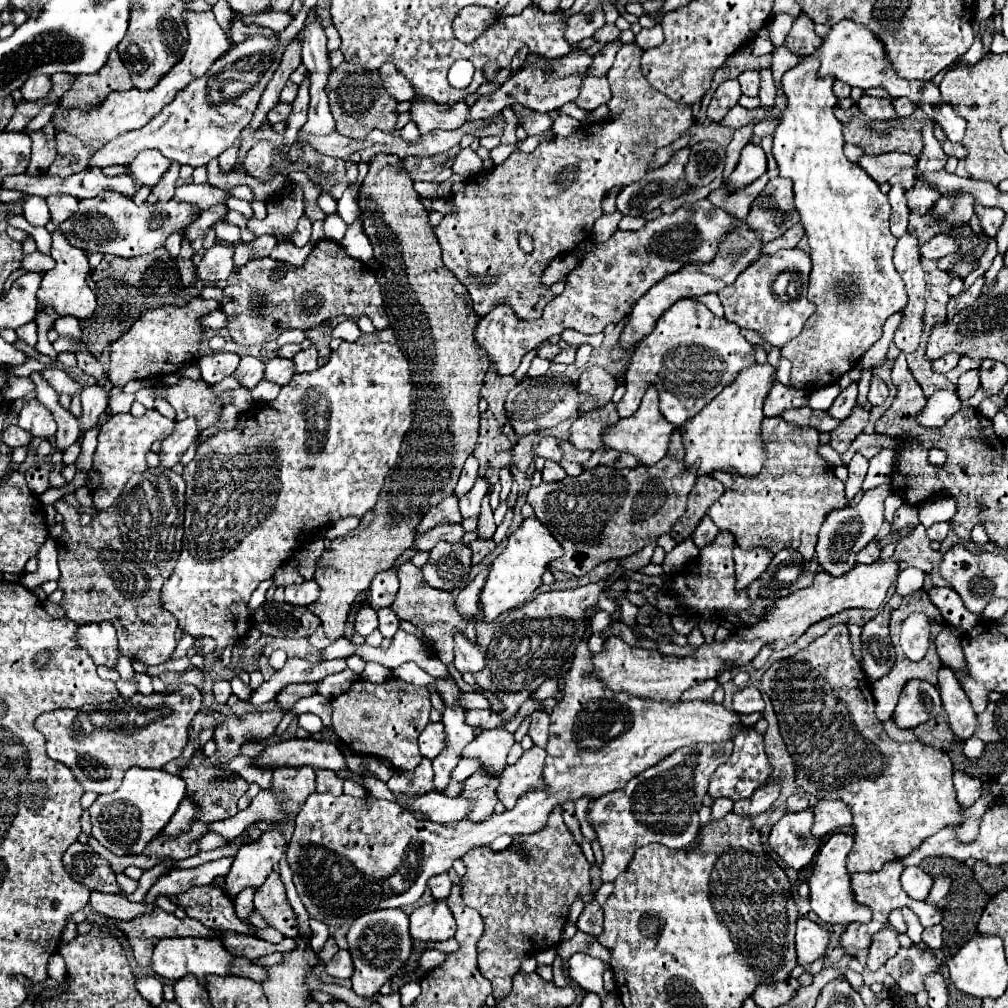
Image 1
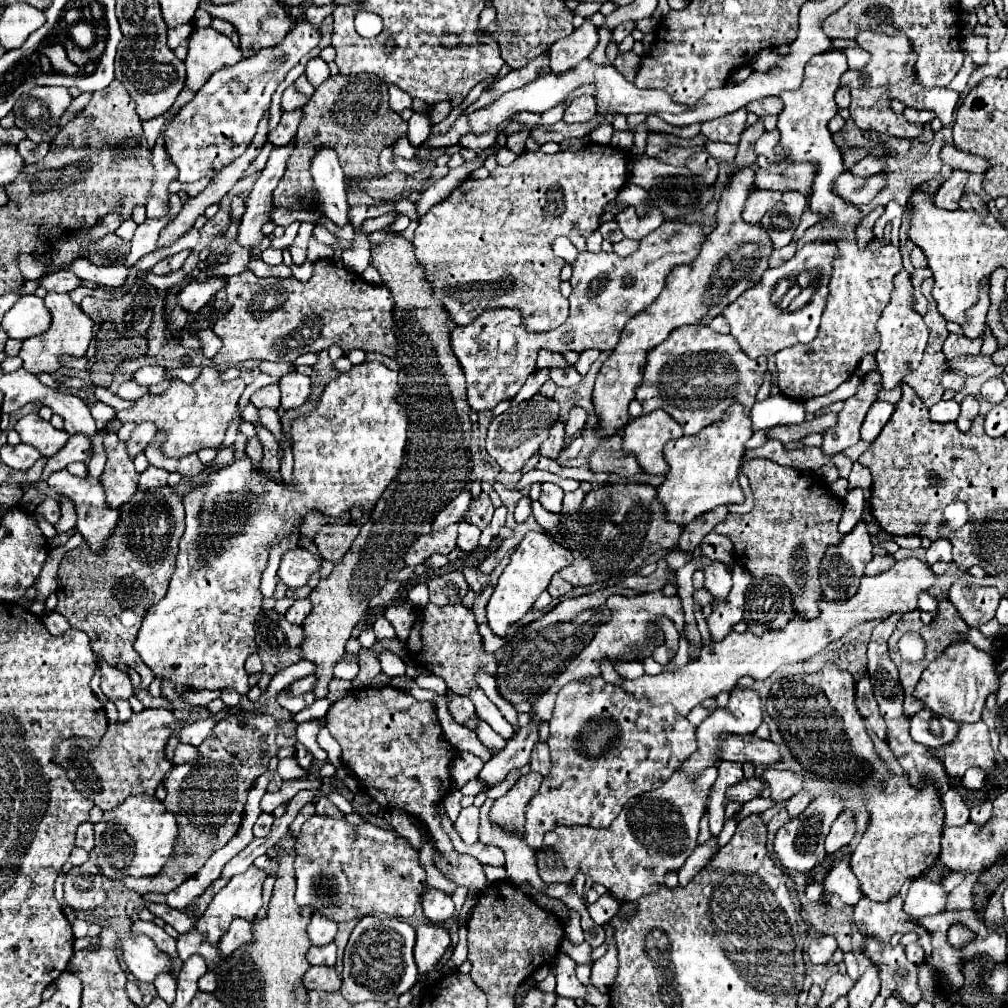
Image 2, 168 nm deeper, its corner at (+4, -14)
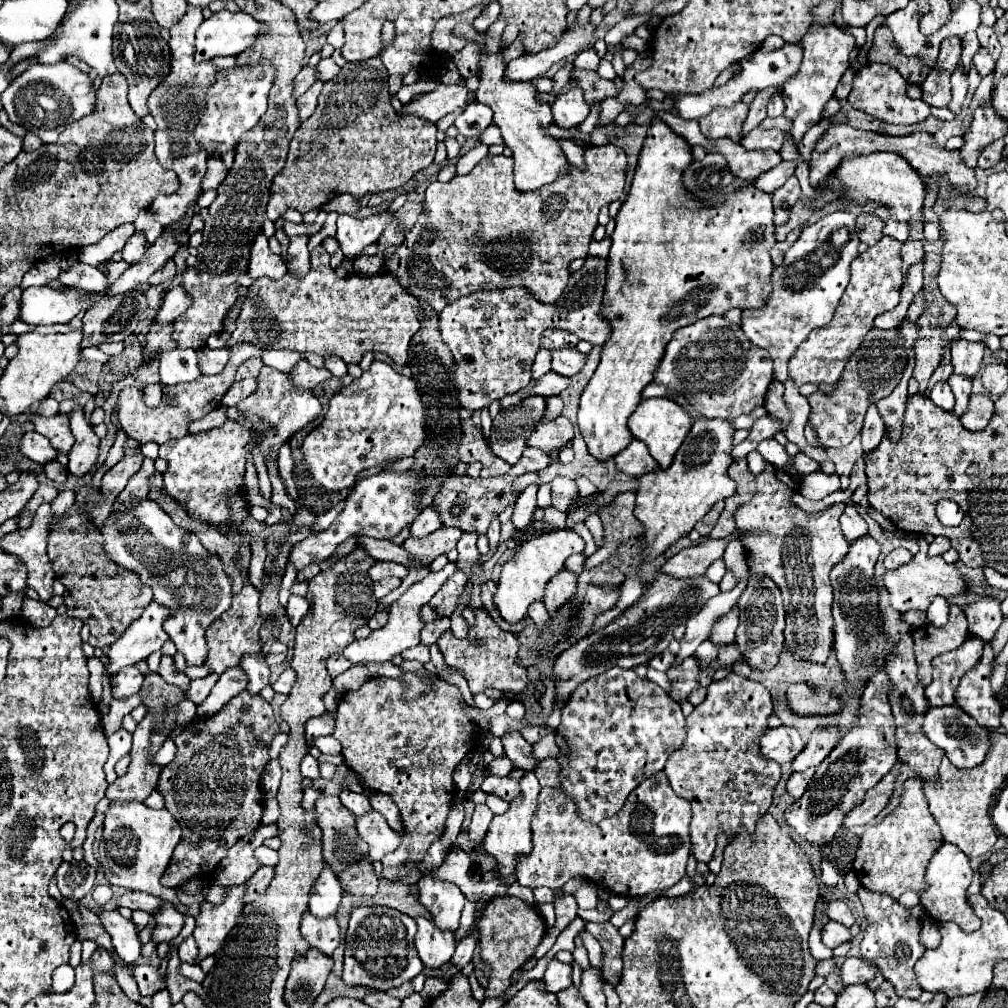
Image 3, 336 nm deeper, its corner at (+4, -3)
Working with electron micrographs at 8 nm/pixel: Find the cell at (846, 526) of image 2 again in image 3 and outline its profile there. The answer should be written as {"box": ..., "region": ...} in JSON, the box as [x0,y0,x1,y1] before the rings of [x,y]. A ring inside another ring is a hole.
{"box":[840,505,868,543],"region":[[[846,505],[840,523],[842,523],[842,533],[848,543],[854,543],[856,539],[868,535],[868,525],[854,505]]]}

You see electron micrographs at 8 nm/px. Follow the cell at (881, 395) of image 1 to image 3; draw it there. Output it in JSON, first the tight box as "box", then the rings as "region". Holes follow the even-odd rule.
{"box":[862,407,884,455],"region":[[[870,407],[870,411],[866,413],[866,419],[864,419],[864,427],[862,427],[862,451],[864,455],[872,453],[882,437],[884,437],[884,423],[882,423],[882,417],[878,415],[878,409],[876,407]]]}

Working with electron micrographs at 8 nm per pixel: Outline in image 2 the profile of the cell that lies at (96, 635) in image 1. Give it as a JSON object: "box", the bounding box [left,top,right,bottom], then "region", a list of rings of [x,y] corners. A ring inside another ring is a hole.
{"box":[98,658,132,700],"region":[[[98,658],[98,668],[100,668],[100,676],[102,676],[102,692],[106,694],[108,700],[116,700],[116,698],[130,698],[132,692],[132,684],[130,684],[130,676],[110,664],[106,664],[102,658]]]}

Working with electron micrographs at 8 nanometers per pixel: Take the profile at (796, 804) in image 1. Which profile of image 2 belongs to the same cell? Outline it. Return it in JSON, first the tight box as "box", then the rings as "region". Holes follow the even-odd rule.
{"box":[786,794,810,818],"region":[[[794,794],[794,796],[786,802],[786,810],[788,810],[790,818],[796,818],[796,816],[800,816],[800,814],[806,810],[808,804],[810,804],[808,794]]]}

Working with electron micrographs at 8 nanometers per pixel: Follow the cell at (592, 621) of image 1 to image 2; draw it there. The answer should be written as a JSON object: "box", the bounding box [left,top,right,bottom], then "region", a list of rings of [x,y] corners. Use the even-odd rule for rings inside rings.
{"box":[614,661,645,680],"region":[[[618,661],[614,664],[615,670],[625,679],[634,680],[645,674],[643,664],[638,661]]]}

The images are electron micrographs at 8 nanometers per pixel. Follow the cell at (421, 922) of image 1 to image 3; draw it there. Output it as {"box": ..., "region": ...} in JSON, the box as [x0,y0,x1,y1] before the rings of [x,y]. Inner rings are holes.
{"box":[414,917,456,967],"region":[[[424,917],[416,919],[418,933],[414,939],[414,945],[418,949],[418,955],[426,967],[442,967],[448,963],[456,949],[456,939],[452,933],[438,931],[434,923],[430,923]]]}

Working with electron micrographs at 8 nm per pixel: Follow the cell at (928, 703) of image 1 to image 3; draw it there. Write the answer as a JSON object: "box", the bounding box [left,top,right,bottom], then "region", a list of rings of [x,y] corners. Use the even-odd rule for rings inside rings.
{"box":[922,705,992,769],"region":[[[958,705],[930,707],[930,711],[924,715],[922,729],[924,729],[926,737],[932,743],[936,743],[946,753],[946,757],[952,761],[952,765],[956,765],[958,769],[972,769],[986,761],[992,729],[986,729],[986,727],[974,723],[974,719],[970,719],[970,715],[966,715],[966,711],[962,711]]]}

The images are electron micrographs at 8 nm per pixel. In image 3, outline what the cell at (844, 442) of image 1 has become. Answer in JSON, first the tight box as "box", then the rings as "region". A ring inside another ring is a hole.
{"box":[806,327,908,449],"region":[[[872,327],[862,345],[848,357],[848,363],[840,375],[840,381],[834,385],[834,391],[832,393],[816,391],[806,397],[812,407],[810,425],[816,431],[818,447],[820,449],[846,447],[860,433],[868,407],[880,401],[882,397],[890,395],[894,387],[900,383],[906,363],[908,355],[900,331],[896,329],[882,331]]]}

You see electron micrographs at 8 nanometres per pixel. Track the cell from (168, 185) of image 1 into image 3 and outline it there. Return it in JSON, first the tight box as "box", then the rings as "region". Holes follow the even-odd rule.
{"box":[122,231,146,265],"region":[[[136,231],[136,233],[128,239],[128,243],[124,245],[122,257],[124,257],[124,261],[126,261],[128,265],[134,265],[134,263],[138,263],[138,261],[144,257],[144,253],[146,253],[146,237],[144,237],[144,233]]]}

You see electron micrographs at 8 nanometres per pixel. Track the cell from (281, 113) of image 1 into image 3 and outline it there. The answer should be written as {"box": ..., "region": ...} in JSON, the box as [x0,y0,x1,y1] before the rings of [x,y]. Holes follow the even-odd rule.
{"box":[298,81,324,121],"region":[[[318,81],[318,83],[314,83],[304,95],[298,97],[298,109],[300,109],[302,121],[306,121],[306,119],[314,113],[314,109],[316,109],[316,101],[318,101],[318,95],[320,95],[322,87],[324,87],[324,83]]]}

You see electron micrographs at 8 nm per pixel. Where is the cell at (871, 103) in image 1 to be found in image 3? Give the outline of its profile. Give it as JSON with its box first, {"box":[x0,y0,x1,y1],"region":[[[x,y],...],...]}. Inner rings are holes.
{"box":[848,63,930,125],"region":[[[868,63],[860,73],[856,73],[848,103],[854,109],[860,109],[880,121],[894,123],[894,125],[914,125],[930,115],[930,105],[926,105],[920,99],[918,101],[910,99],[906,95],[906,85],[908,83],[904,81],[904,77],[898,75],[898,71],[894,71],[892,67],[886,67],[882,63]]]}

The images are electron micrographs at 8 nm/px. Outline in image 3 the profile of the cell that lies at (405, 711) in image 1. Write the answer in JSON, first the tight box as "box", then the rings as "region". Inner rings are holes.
{"box":[334,673,478,881],"region":[[[402,673],[400,677],[386,679],[386,677],[374,677],[366,681],[358,691],[350,691],[342,697],[338,705],[338,717],[336,717],[336,731],[334,737],[342,743],[342,755],[346,759],[346,765],[364,779],[366,787],[372,791],[380,791],[390,795],[400,813],[402,813],[402,843],[400,847],[386,855],[382,859],[382,875],[388,881],[400,881],[400,867],[404,863],[412,863],[418,867],[420,861],[424,861],[424,855],[428,847],[438,841],[444,833],[446,817],[452,807],[452,773],[458,767],[458,763],[478,745],[478,727],[470,721],[462,693],[456,685],[446,683],[440,677],[428,675],[428,673]]]}

